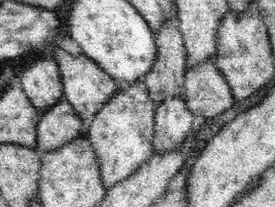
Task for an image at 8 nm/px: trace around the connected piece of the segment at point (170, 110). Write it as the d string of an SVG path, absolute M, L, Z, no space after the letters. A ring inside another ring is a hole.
M181 96L166 97L156 107L154 113L154 151L157 154L181 149L191 137L196 118L187 108L187 102Z

